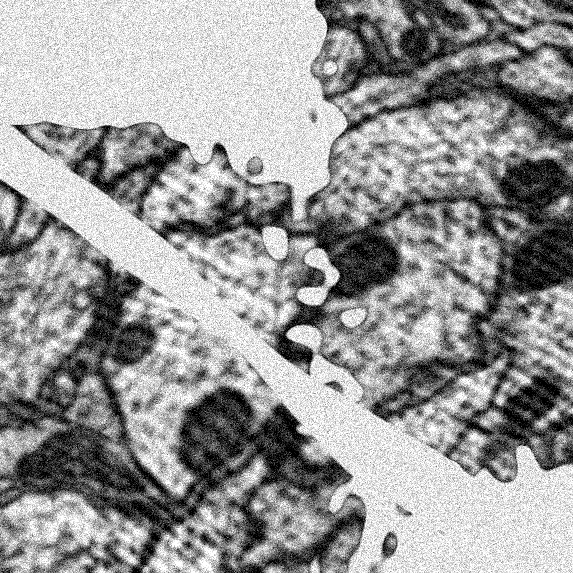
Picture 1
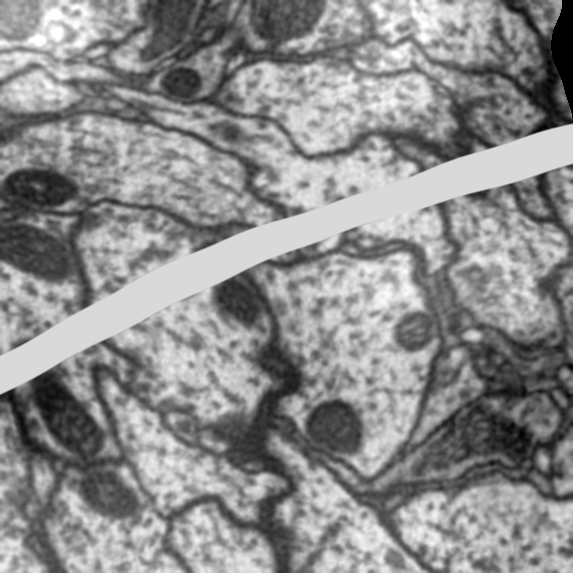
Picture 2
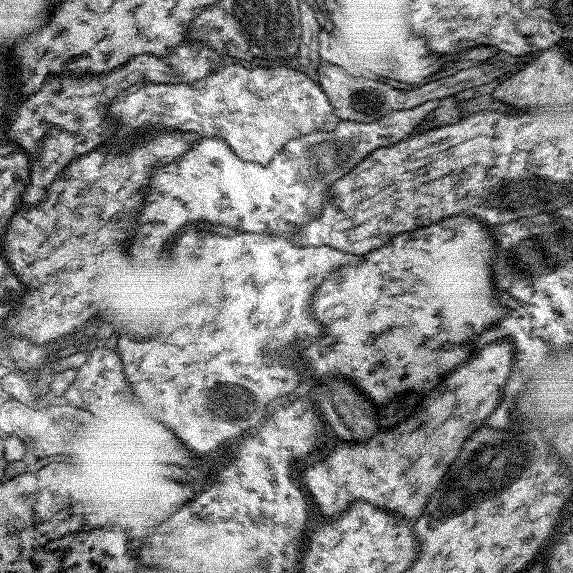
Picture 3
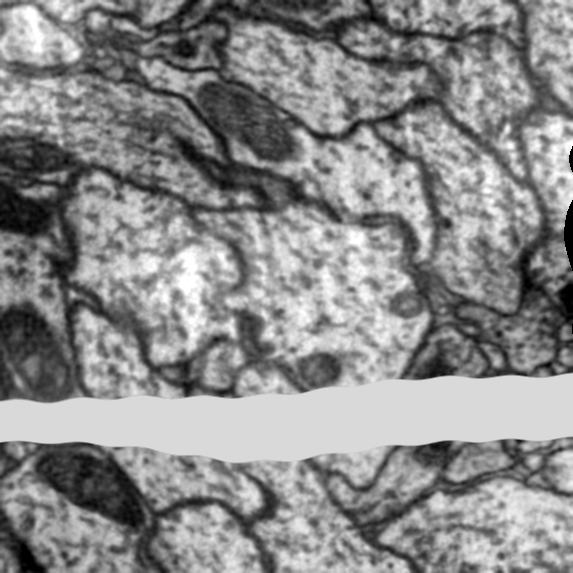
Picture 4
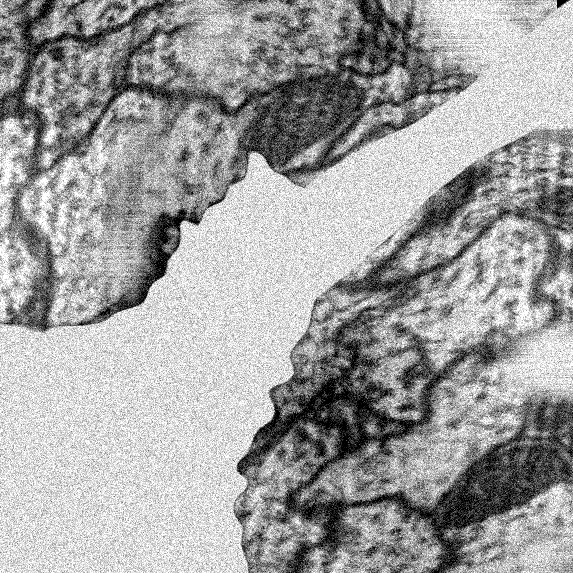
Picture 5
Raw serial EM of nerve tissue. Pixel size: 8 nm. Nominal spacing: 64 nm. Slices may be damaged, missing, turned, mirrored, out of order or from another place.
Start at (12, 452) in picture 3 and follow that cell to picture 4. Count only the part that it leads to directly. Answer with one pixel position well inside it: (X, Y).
(533, 461)

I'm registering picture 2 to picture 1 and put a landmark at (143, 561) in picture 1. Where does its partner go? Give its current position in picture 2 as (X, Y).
(408, 546)

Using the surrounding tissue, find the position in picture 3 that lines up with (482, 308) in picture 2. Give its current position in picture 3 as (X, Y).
(76, 311)

